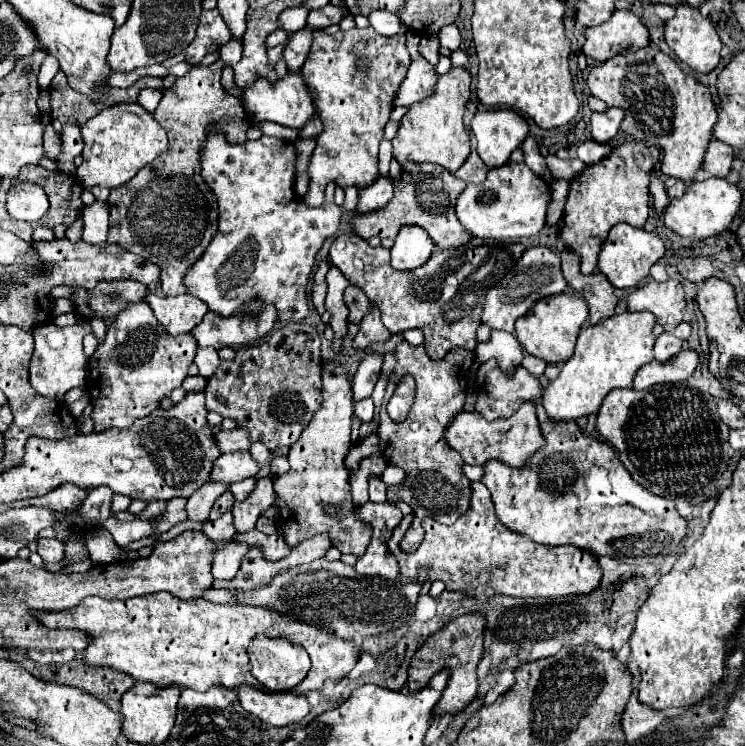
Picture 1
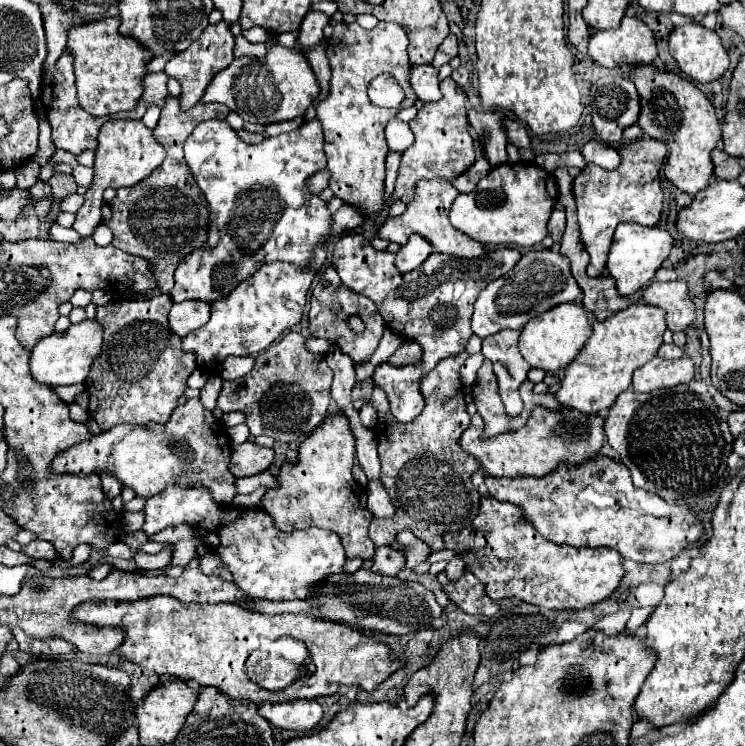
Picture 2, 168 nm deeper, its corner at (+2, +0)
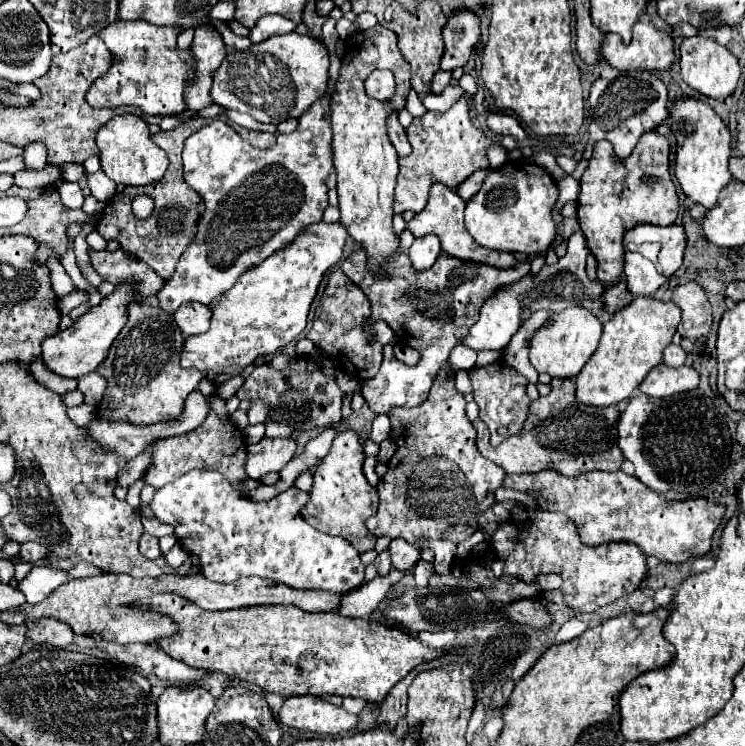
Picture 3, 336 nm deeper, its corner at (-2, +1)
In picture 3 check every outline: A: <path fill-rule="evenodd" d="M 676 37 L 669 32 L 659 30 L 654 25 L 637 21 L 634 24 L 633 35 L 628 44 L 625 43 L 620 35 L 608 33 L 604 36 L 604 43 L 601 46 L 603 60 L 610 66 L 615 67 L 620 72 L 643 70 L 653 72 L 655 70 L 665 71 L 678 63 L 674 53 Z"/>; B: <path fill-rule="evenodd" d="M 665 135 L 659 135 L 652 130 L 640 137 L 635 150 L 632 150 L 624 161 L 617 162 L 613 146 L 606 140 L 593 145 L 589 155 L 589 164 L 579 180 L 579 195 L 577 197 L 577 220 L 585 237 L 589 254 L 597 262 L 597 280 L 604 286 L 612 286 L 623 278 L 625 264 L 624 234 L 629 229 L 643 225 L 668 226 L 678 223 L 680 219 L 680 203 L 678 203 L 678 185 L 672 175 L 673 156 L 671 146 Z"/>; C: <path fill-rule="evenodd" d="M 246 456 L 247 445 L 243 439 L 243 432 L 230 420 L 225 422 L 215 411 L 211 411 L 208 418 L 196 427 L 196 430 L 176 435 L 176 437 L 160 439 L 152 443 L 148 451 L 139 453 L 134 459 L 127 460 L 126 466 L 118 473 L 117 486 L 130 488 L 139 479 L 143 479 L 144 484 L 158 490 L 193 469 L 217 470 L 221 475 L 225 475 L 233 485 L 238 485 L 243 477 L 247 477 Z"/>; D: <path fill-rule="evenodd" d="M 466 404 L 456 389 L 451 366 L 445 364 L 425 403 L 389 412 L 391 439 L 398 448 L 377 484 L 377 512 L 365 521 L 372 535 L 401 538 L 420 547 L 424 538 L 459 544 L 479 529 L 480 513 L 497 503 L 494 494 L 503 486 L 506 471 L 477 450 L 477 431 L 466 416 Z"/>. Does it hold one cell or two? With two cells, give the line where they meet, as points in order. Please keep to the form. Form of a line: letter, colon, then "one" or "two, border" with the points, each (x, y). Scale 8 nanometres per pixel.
A: one
B: one
C: two, border (147, 452), (151, 455), (152, 459), (144, 472), (143, 478)
D: one

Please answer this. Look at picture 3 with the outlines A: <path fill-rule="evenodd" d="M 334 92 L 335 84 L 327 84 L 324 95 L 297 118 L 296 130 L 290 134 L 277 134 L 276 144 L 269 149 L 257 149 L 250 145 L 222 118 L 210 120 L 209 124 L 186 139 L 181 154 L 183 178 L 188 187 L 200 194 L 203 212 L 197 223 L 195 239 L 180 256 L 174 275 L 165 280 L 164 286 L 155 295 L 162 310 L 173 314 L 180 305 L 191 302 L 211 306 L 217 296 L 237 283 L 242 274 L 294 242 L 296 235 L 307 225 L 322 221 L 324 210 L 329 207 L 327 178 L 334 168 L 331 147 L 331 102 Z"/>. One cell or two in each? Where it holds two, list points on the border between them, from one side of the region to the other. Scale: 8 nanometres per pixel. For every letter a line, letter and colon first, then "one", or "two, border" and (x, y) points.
A: one

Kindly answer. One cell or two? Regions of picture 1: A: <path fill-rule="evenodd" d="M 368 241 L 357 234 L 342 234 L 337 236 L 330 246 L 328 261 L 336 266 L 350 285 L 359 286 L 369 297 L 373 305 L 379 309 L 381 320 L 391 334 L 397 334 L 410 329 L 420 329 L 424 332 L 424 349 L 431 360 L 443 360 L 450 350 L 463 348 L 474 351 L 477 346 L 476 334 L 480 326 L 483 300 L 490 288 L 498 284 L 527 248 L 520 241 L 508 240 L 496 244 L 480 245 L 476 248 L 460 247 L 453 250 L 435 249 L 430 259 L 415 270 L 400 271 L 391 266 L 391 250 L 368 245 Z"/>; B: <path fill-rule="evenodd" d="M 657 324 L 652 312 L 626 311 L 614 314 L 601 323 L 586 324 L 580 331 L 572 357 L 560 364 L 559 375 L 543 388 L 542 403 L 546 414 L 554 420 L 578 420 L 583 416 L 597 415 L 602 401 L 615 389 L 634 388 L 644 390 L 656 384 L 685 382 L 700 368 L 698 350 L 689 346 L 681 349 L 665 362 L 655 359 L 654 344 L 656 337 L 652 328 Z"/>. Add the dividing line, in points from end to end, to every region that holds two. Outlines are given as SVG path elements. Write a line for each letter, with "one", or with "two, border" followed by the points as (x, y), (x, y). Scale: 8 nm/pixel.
A: one
B: two, border (655, 359), (648, 361), (633, 376), (633, 386)

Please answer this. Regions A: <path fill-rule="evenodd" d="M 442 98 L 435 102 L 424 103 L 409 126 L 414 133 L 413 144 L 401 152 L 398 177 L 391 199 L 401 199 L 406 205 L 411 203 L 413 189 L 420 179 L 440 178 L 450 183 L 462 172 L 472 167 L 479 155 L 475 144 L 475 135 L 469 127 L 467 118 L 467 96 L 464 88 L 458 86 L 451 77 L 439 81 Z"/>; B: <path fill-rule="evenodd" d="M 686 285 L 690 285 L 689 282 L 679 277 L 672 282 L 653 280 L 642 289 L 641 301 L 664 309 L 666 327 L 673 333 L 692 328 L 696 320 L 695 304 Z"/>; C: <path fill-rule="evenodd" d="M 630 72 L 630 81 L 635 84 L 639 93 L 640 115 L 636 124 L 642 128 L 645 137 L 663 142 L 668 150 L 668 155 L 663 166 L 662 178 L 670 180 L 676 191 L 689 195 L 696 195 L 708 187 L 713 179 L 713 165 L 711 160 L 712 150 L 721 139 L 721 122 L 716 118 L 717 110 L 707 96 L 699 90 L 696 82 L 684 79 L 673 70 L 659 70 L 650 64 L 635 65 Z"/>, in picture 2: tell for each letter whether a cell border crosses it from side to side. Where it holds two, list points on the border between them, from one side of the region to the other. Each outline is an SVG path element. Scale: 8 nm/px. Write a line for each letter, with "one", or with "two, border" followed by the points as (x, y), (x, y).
A: one
B: one
C: one

